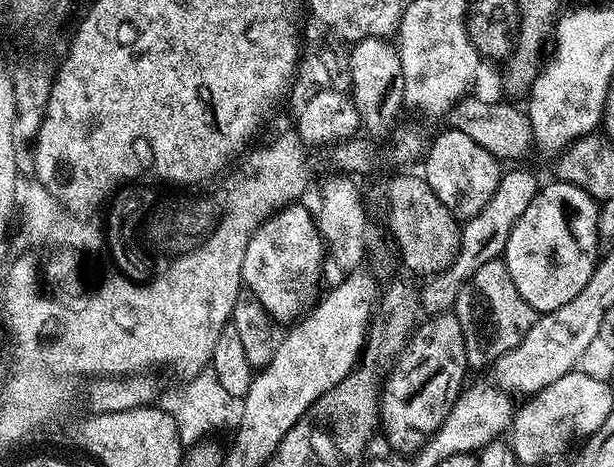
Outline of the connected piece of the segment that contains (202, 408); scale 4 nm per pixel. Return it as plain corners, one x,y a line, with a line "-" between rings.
210,365
204,367
201,372
193,374
189,379
191,380
184,385
163,388
156,402
157,406
173,417
181,446
192,446
222,426
229,431
240,427
245,409
244,398
233,397
222,388
222,385
218,385
216,374

